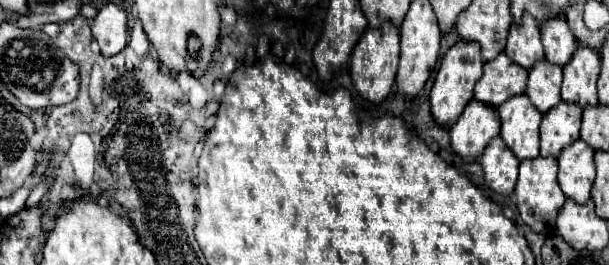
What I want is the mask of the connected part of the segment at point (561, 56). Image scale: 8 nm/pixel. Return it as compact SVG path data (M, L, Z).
M560 17L544 19L540 23L540 31L542 31L546 59L562 67L562 63L566 63L572 57L572 51L578 47L578 41L570 31L566 19Z

